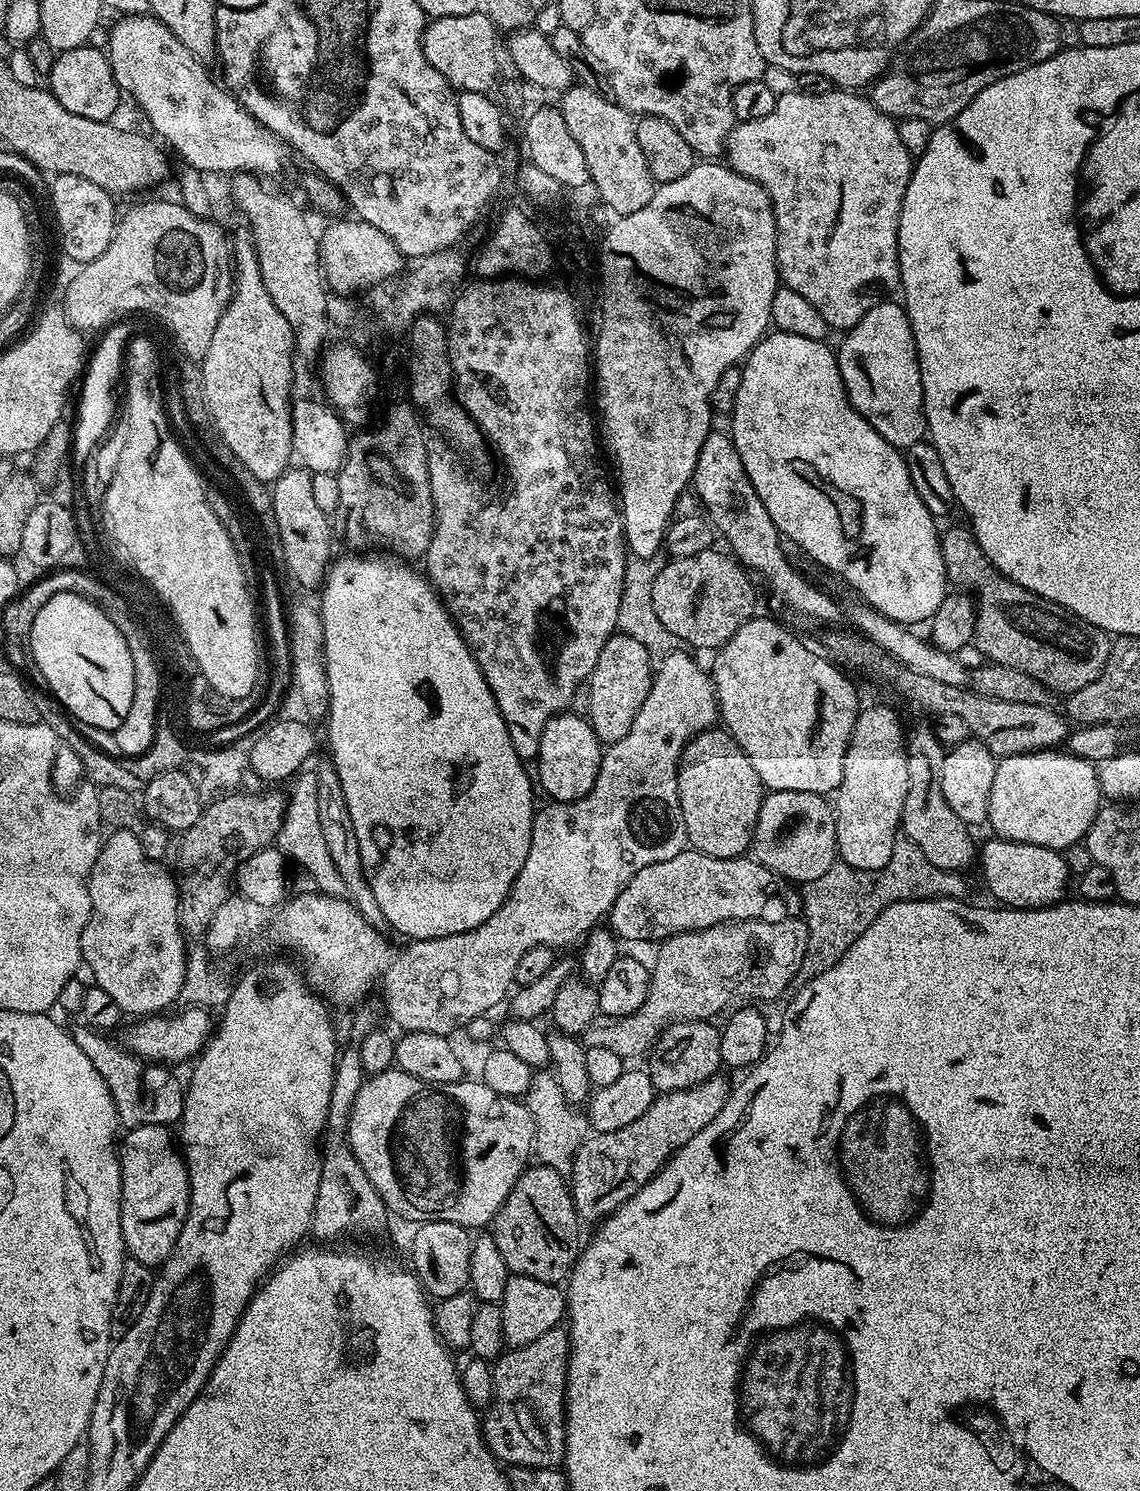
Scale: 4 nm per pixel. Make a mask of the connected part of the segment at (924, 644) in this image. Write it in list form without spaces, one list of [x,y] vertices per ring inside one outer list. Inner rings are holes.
[[[855,602],[846,608],[846,620],[853,624],[851,626],[857,633],[866,637],[874,646],[881,648],[887,656],[906,665],[910,670],[918,674],[926,674],[926,678],[937,679],[938,682],[949,683],[952,686],[965,687],[970,678],[970,672],[964,669],[964,664],[959,659],[959,655],[951,652],[943,652],[940,648],[935,648],[927,639],[915,636],[913,629],[907,624],[900,624],[896,620],[891,620],[882,615],[878,610],[869,608],[863,602]]]

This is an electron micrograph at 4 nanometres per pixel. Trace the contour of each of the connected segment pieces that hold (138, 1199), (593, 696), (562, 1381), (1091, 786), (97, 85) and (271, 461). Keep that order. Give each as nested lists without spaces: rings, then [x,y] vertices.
[[[162,1124],[129,1128],[118,1144],[124,1247],[131,1259],[149,1266],[163,1266],[170,1258],[188,1213],[188,1165],[168,1132]]]
[[[614,634],[602,646],[602,654],[598,654],[598,662],[586,681],[590,690],[590,712],[586,719],[601,745],[626,738],[638,710],[642,710],[642,702],[646,702],[646,694],[650,694],[653,675],[651,660],[637,639]]]
[[[557,1326],[525,1348],[505,1351],[492,1364],[496,1396],[482,1416],[484,1443],[504,1466],[560,1468],[564,1462],[564,1391],[568,1385],[567,1331]]]
[[[1067,750],[1027,752],[1003,757],[997,763],[994,786],[990,790],[990,810],[986,824],[996,831],[993,833],[999,839],[1063,850],[1071,844],[1083,841],[1101,807],[1100,778],[1097,765],[1093,761],[1073,756]]]
[[[92,47],[61,51],[46,78],[46,84],[52,96],[58,98],[58,102],[62,102],[62,106],[66,106],[70,114],[78,114],[78,118],[111,121],[122,99],[122,93],[107,55],[101,49],[99,52]]]
[[[247,231],[240,232],[230,240],[232,267],[234,269],[234,287],[232,300],[226,306],[222,318],[218,318],[218,326],[214,326],[214,338],[210,338],[210,346],[204,351],[204,359],[200,364],[200,373],[204,379],[204,397],[208,413],[212,416],[212,427],[220,433],[221,440],[254,474],[254,478],[265,482],[275,482],[290,466],[292,451],[292,405],[288,400],[294,392],[294,345],[290,322],[282,318],[278,306],[270,298],[266,286],[262,282],[262,270],[258,270],[258,254],[254,250],[254,242]]]

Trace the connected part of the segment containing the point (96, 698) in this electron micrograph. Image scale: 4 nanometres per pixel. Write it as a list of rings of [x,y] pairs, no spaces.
[[[79,592],[54,594],[54,598],[38,610],[38,618],[34,618],[30,646],[40,671],[40,680],[48,683],[49,690],[53,692],[51,695],[73,721],[98,726],[98,730],[111,733],[122,726],[122,718],[126,718],[130,710],[130,698],[134,698],[134,658],[126,638],[96,601],[81,596]]]

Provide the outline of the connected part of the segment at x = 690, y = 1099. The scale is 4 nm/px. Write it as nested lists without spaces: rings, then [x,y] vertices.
[[[717,1074],[706,1082],[689,1088],[661,1092],[655,1097],[649,1109],[630,1125],[612,1133],[597,1132],[584,1140],[577,1150],[570,1175],[572,1201],[576,1203],[576,1215],[581,1221],[600,1222],[605,1216],[617,1212],[630,1198],[634,1198],[634,1194],[638,1194],[638,1190],[642,1190],[646,1182],[650,1182],[650,1178],[657,1176],[674,1152],[686,1146],[686,1142],[690,1142],[690,1138],[694,1138],[694,1134],[702,1130],[702,1126],[707,1126],[710,1122],[714,1122],[714,1118],[718,1118],[718,1110],[722,1110],[722,1106],[730,1103],[730,1084],[727,1084],[722,1077],[723,1075]]]

